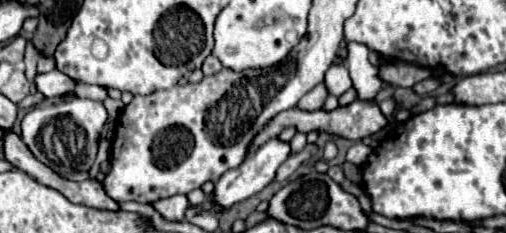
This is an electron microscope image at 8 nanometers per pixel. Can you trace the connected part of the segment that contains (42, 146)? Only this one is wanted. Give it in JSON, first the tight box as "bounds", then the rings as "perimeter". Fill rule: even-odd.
{"bounds":[21,98,109,174],"perimeter":[[[75,98],[61,104],[51,106],[35,106],[31,108],[21,122],[21,138],[31,150],[31,154],[57,174],[67,172],[89,172],[95,162],[99,140],[103,136],[103,128],[109,114],[103,102]],[[61,146],[61,152],[55,150]]]}

